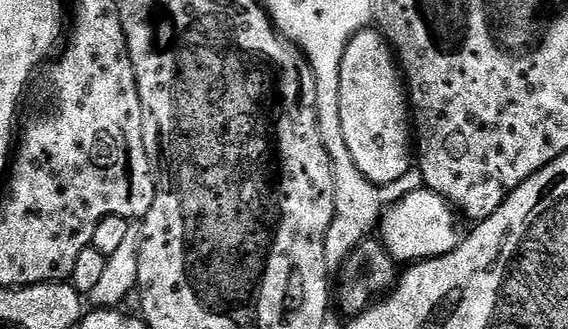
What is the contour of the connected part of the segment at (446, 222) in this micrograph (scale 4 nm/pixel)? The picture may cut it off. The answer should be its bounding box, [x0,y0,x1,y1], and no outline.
[378,189,462,265]

